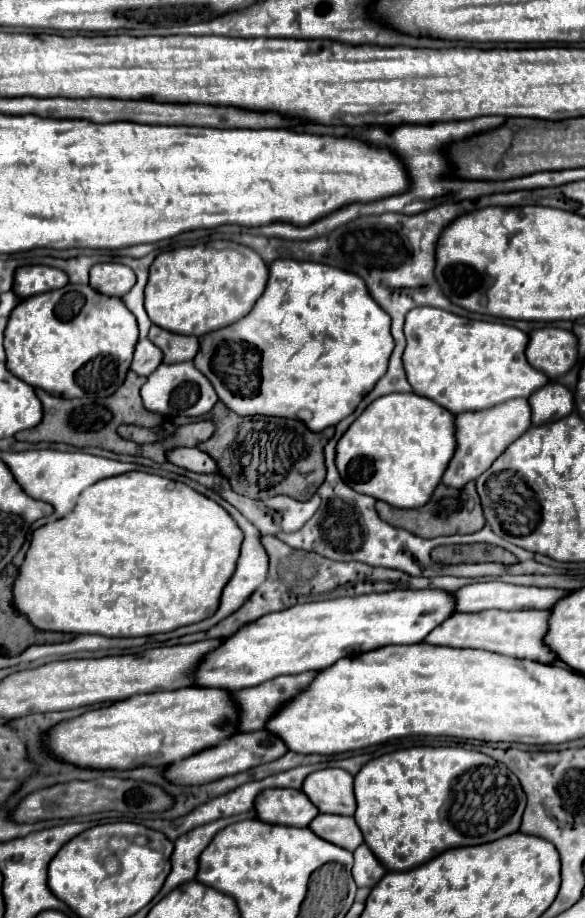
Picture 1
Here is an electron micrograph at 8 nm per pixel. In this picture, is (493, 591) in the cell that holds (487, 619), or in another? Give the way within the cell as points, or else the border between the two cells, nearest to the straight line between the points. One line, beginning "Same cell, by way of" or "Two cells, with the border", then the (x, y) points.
Two cells, with the border (457, 612), (472, 613), (491, 609), (509, 611), (551, 609)

